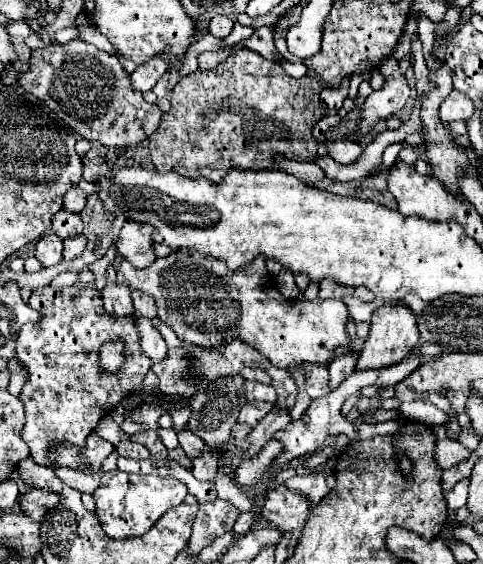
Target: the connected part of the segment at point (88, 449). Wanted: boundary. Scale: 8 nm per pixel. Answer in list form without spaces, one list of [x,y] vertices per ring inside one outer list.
[[[94,432],[82,448],[70,446],[70,442],[58,442],[58,446],[50,446],[50,462],[54,462],[54,466],[68,466],[82,472],[100,472],[102,460],[112,450],[114,446]]]

